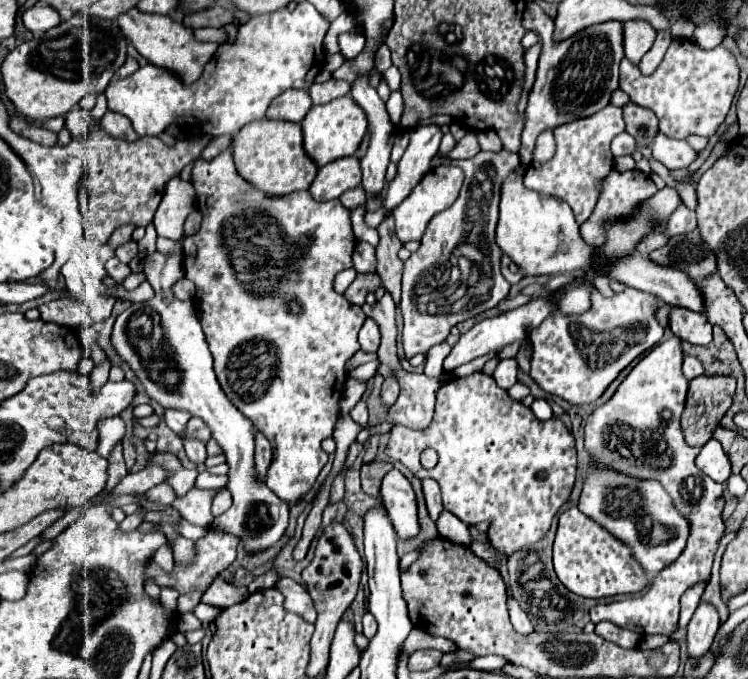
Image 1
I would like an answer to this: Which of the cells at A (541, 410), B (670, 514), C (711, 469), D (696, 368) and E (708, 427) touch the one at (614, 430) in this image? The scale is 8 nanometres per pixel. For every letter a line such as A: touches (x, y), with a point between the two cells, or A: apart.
A: apart
B: touches (669, 496)
C: touches (704, 472)
D: touches (682, 370)
E: touches (681, 417)

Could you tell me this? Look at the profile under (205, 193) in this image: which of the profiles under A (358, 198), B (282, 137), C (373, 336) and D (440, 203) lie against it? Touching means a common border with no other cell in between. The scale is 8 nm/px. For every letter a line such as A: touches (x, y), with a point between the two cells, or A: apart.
A: touches (343, 204)
B: touches (255, 186)
C: touches (358, 334)
D: apart

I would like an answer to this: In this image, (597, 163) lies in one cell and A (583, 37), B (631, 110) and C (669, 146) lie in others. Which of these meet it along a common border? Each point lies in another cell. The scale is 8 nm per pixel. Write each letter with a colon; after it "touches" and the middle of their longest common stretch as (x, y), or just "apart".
A: touches (581, 118)
B: touches (623, 118)
C: apart

